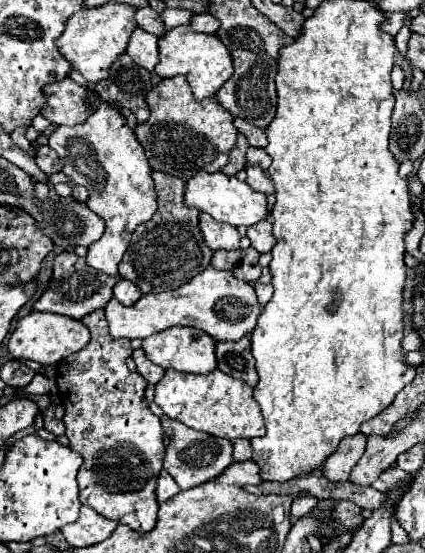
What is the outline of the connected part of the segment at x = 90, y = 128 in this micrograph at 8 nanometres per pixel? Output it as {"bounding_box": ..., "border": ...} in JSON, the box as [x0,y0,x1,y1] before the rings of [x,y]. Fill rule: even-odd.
{"bounding_box":[49,89,157,275],"border":[[[89,89],[85,105],[93,109],[91,117],[83,125],[57,127],[49,137],[49,147],[55,149],[59,159],[63,161],[63,173],[77,185],[89,189],[87,207],[97,213],[107,225],[103,237],[89,245],[87,265],[101,273],[117,275],[117,265],[127,251],[131,233],[137,225],[151,219],[157,209],[157,195],[149,177],[151,169],[145,151],[135,139],[135,133],[121,113],[121,107],[103,101],[97,93]]]}

